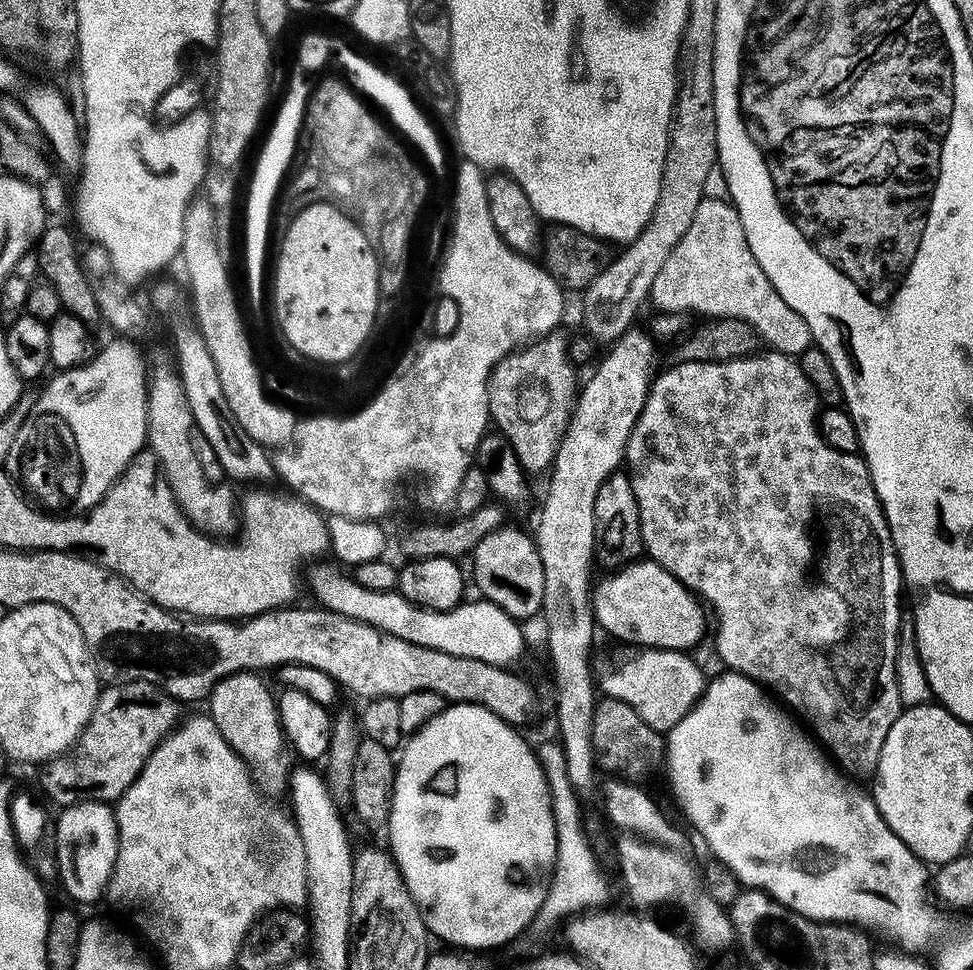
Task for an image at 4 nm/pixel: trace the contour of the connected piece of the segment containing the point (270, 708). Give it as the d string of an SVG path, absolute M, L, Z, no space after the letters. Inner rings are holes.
M255 671L235 672L224 676L212 687L206 701L207 715L211 716L214 726L230 742L230 746L238 753L248 767L252 769L259 787L265 793L276 794L289 787L290 767L288 756L290 748L284 739L284 730L280 727L280 709L277 697L272 696L263 675Z

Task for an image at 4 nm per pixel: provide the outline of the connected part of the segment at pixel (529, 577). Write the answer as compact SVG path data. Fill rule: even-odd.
M505 526L502 528L494 529L490 534L486 534L486 538L482 538L482 542L478 542L478 546L476 549L470 553L470 561L472 560L472 572L470 568L470 576L476 579L476 588L480 591L479 595L483 597L485 600L489 600L491 604L494 606L498 606L502 610L506 612L506 614L510 614L514 617L518 622L524 622L524 619L527 616L532 616L541 611L544 607L544 567L542 566L542 558L540 557L540 552L536 549L536 541L533 539L531 535L528 536L523 532L520 528L511 528L511 526Z

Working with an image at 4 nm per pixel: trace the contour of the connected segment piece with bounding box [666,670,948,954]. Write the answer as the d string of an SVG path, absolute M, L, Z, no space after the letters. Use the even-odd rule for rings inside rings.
M724 670L721 673L721 676L716 676L713 680L711 677L707 681L700 701L666 736L666 764L668 762L668 780L672 783L672 792L676 795L685 818L700 831L701 838L708 843L711 855L726 866L730 866L730 870L734 870L734 874L740 879L741 885L759 888L761 892L768 893L787 908L793 908L798 914L807 916L810 920L817 922L837 920L840 924L857 924L860 928L869 928L870 931L877 932L882 939L897 944L892 946L904 954L918 954L922 948L938 943L948 932L948 920L943 916L945 913L930 899L929 865L919 860L893 834L888 823L881 818L880 811L876 809L875 799L869 793L867 796L862 789L855 788L852 785L855 783L825 755L821 745L761 685L740 672Z

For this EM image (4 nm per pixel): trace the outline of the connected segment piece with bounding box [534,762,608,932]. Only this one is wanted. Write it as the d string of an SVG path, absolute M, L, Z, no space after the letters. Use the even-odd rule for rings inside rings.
M548 762L544 764L544 773L548 779L556 823L556 868L552 872L552 886L548 890L548 897L542 902L534 921L534 928L540 932L548 932L556 923L559 925L582 912L603 909L608 900L608 880L592 853L592 844L588 841L587 834L584 833L584 820L580 817L581 797L570 782L566 766L563 762Z

